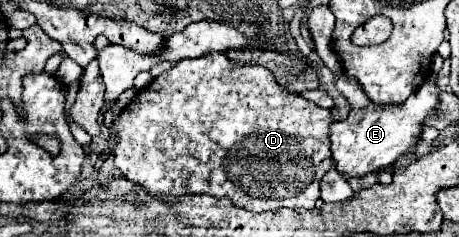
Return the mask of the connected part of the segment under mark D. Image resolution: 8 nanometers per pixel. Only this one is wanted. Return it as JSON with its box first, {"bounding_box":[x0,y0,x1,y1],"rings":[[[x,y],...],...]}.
{"bounding_box":[108,53,332,211],"rings":[[[214,53],[214,55],[202,55],[198,59],[182,59],[180,63],[176,63],[170,71],[162,73],[160,77],[152,79],[152,83],[142,89],[124,109],[122,113],[114,119],[112,127],[118,129],[118,133],[110,137],[108,149],[114,155],[114,165],[122,171],[122,175],[126,179],[130,179],[132,183],[140,185],[146,189],[146,193],[150,195],[162,195],[162,199],[168,197],[182,197],[182,195],[212,195],[212,197],[228,197],[236,207],[246,207],[248,211],[274,211],[278,207],[290,207],[290,209],[312,209],[316,199],[320,197],[320,179],[324,177],[324,173],[330,169],[332,159],[330,159],[330,123],[332,123],[332,115],[328,109],[296,95],[296,93],[288,93],[286,89],[282,89],[278,85],[278,81],[274,79],[274,75],[260,65],[238,65],[232,63],[226,55],[222,53]]]}

